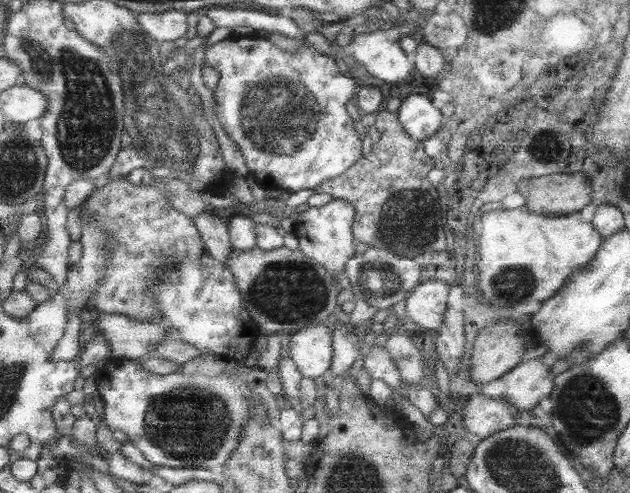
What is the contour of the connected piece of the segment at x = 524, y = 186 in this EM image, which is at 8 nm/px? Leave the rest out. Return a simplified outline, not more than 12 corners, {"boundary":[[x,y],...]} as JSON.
{"boundary":[[554,173],[518,183],[526,209],[562,216],[592,201],[582,173]]}

